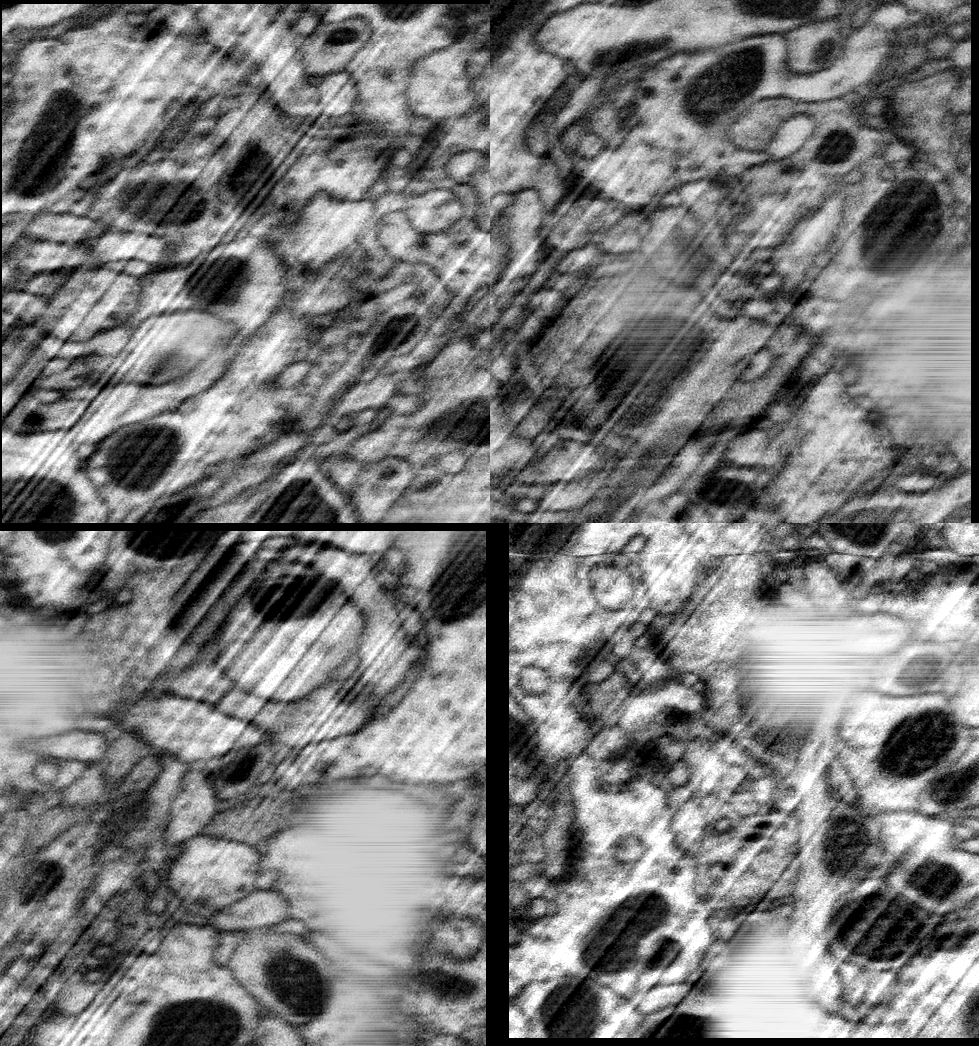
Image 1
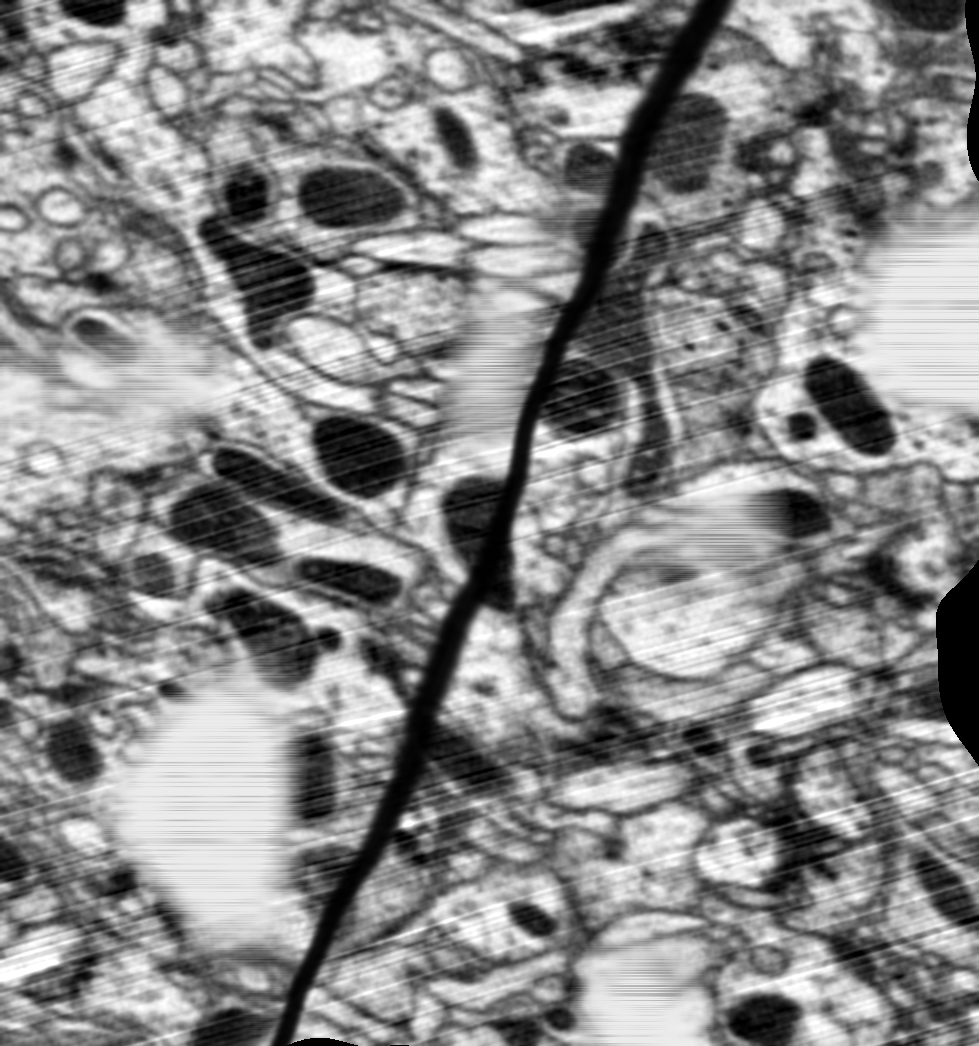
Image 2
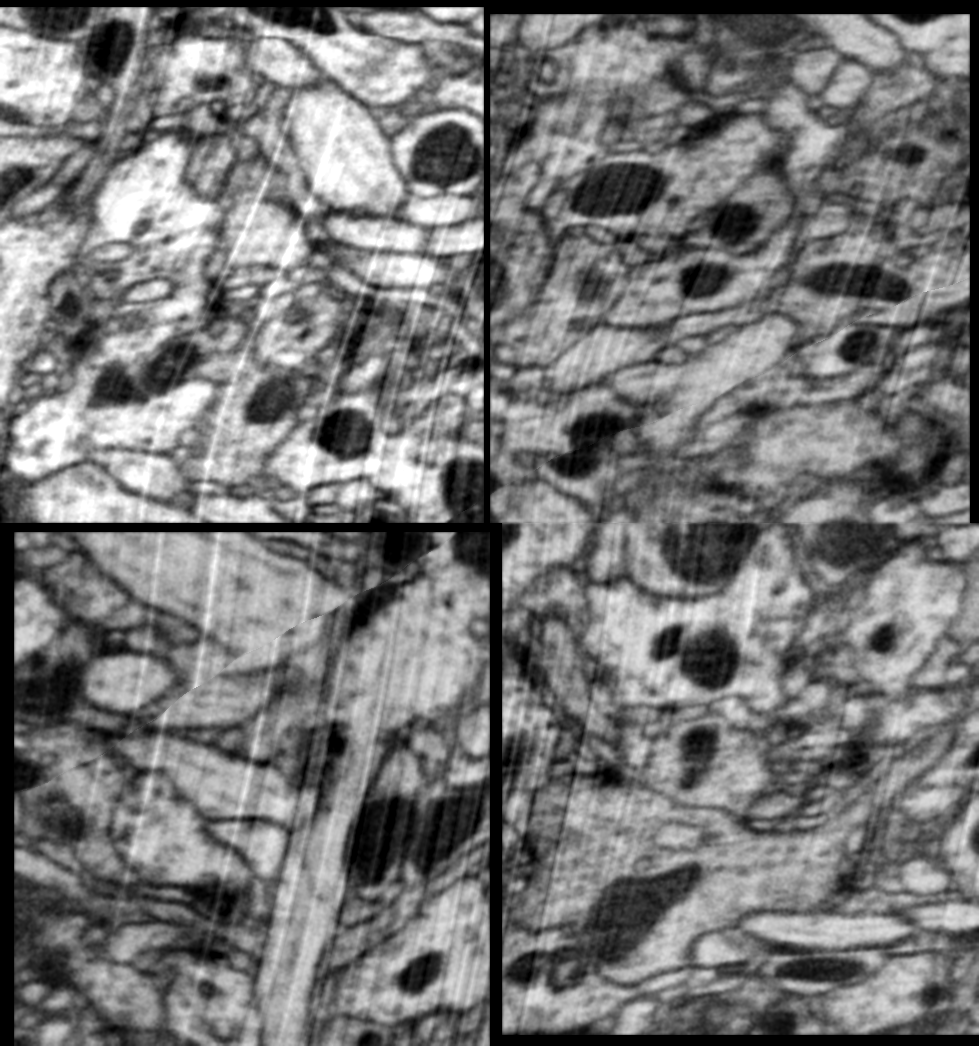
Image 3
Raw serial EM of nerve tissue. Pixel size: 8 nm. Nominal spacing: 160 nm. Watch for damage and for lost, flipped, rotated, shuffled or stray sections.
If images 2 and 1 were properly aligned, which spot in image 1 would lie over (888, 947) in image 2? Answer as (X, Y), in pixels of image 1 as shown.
(81, 957)

